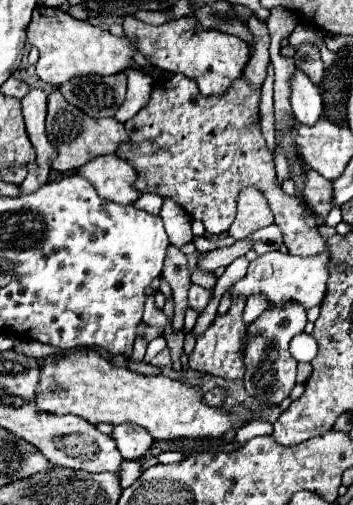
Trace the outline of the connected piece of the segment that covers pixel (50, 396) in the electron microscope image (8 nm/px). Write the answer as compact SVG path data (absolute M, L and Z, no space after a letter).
M74 352L62 356L58 362L42 360L40 364L40 384L36 390L36 404L42 412L54 414L74 414L90 424L108 422L108 424L138 424L144 426L154 440L178 440L178 438L222 438L228 430L240 430L248 424L250 416L254 416L248 404L234 404L232 408L226 406L208 406L204 404L204 394L200 388L190 386L180 380L172 380L168 376L144 376L136 374L126 368L112 366L100 352Z

